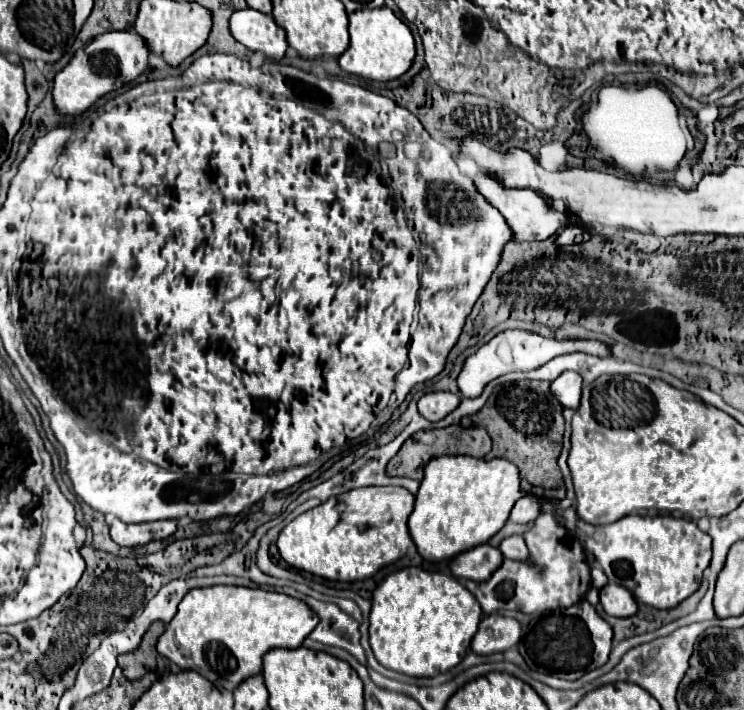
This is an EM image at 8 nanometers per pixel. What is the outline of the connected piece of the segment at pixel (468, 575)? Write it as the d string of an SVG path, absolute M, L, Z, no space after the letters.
M480 544L472 550L466 550L464 554L458 554L450 562L450 570L456 578L488 580L498 570L502 560L504 560L504 556L500 554L498 548L494 548L490 544Z

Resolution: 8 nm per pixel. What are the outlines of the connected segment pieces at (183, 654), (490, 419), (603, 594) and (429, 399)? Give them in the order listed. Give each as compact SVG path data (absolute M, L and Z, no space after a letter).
M210 586L190 590L178 604L178 612L158 640L158 652L182 670L194 670L218 688L234 690L240 682L262 672L262 656L272 648L300 648L304 638L316 628L316 612L304 602L278 592L244 586Z
M520 380L494 388L482 410L472 416L476 426L484 426L494 442L486 458L504 458L518 466L522 490L536 496L546 496L562 486L562 472L556 464L562 448L564 418L562 406L550 392L550 382Z
M606 584L600 590L600 604L604 606L604 612L610 616L626 618L636 614L636 600L632 600L632 594L616 584Z
M430 392L418 400L418 412L422 418L430 422L438 422L446 414L456 410L458 404L460 404L460 398L452 392Z

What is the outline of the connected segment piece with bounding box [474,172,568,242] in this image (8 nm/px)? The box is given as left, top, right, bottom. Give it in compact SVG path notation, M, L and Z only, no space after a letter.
M478 172L474 176L474 186L476 190L488 200L492 202L492 206L496 210L500 210L500 214L504 216L506 224L512 230L512 238L518 242L534 242L534 240L546 240L552 234L556 234L560 228L568 226L568 216L558 212L554 206L550 206L548 202L544 202L544 198L540 198L534 190L530 188L506 188L500 180L496 180L492 174L488 172Z

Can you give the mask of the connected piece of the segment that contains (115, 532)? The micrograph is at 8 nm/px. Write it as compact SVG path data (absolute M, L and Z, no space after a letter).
M114 518L110 526L110 536L120 546L144 546L158 538L168 538L176 532L176 520L156 520L144 524L126 524Z

